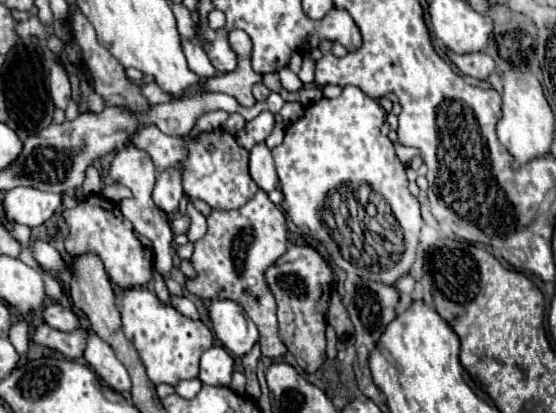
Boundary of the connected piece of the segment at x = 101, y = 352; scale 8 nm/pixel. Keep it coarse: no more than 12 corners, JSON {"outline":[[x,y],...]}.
{"outline":[[86,331],[84,359],[114,391],[130,389],[112,347]]}

